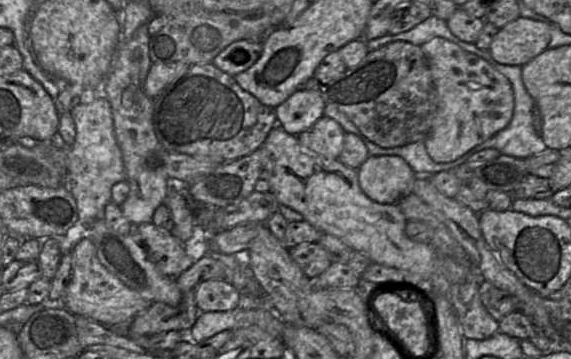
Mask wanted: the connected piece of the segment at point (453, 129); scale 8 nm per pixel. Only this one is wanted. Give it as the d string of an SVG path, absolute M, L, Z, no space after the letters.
M434 37L420 47L437 92L437 112L424 145L433 161L449 163L510 123L514 111L513 89L508 78L486 60L445 38Z

